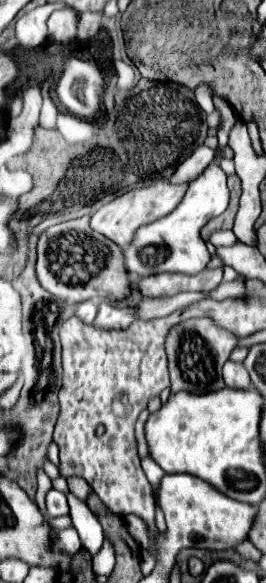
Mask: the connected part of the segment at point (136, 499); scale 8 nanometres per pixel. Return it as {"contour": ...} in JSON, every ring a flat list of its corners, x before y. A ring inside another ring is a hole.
{"contour":[[174,311,168,317,152,319,152,321,134,321,128,329,94,329,86,323,82,323,76,317,66,319,60,325,60,341,62,341,62,387,58,393,60,401,60,415,54,427,54,443,60,451,60,475,62,477,84,477,94,493,102,499,102,503,120,517,136,515,140,517,150,535,156,535,156,523,154,523,154,497,152,487,140,467,140,457,136,453,136,439,134,439,134,423,142,409,146,409,148,399,154,395,160,395,162,389,170,385,168,379,168,363,164,355,164,339,168,331,188,319,188,311],[98,425,106,427,106,433,102,437,96,437]]}

